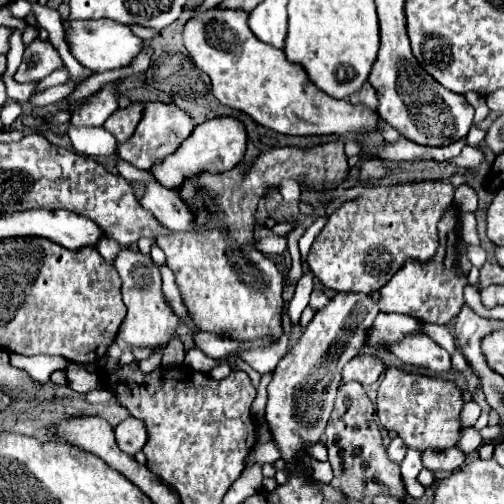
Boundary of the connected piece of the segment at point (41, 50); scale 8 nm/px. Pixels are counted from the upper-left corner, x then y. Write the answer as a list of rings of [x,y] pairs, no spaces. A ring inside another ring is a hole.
[[[36,38],[32,44],[26,46],[22,64],[14,76],[16,82],[26,82],[26,84],[38,84],[52,72],[64,68],[64,60],[54,48],[50,40],[40,40]]]

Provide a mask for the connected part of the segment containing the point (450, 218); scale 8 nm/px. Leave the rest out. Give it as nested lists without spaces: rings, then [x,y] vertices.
[[[448,208],[448,212],[444,214],[444,218],[438,226],[438,232],[440,232],[440,236],[448,236],[448,242],[454,242],[454,244],[444,244],[444,240],[440,238],[438,256],[434,256],[428,264],[420,264],[414,260],[404,264],[404,268],[400,268],[380,288],[380,298],[376,300],[380,310],[410,314],[410,316],[416,316],[416,318],[422,318],[422,320],[434,322],[434,324],[446,324],[450,318],[456,316],[456,312],[460,312],[460,308],[464,304],[462,288],[464,288],[466,280],[456,276],[456,242],[460,238],[460,220],[458,220],[458,212],[454,208]]]

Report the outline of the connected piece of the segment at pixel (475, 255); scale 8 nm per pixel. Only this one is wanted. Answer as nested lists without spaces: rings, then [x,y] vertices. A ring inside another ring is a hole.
[[[468,245],[468,258],[472,265],[476,265],[477,268],[481,268],[486,262],[486,252],[480,246]]]

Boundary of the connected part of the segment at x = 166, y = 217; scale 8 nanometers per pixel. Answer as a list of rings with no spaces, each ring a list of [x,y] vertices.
[[[144,172],[144,178],[146,178],[146,192],[140,198],[140,206],[152,212],[156,220],[170,232],[194,228],[192,212],[184,208],[184,202],[176,196],[176,192],[158,184],[158,180],[154,180],[150,172]]]

